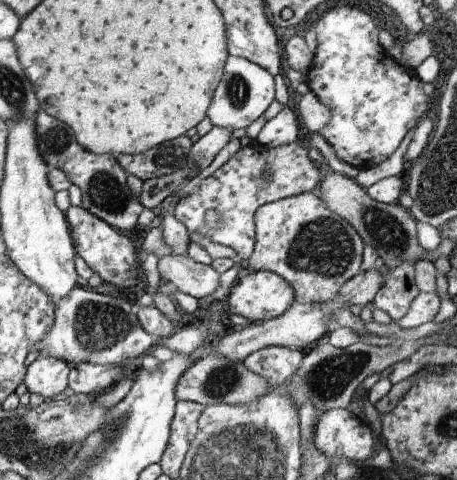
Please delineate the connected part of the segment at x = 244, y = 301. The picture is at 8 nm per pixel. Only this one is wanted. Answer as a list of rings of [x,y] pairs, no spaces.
[[[256,271],[235,281],[225,300],[227,311],[252,322],[282,316],[294,304],[294,290],[281,276]]]

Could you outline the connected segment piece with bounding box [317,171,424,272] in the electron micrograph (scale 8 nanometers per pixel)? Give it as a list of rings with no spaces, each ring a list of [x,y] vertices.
[[[334,171],[321,180],[317,193],[328,210],[347,220],[360,234],[362,242],[378,252],[380,262],[388,266],[390,272],[404,262],[415,264],[423,260],[424,250],[417,239],[416,219],[402,205],[386,204],[370,198],[366,188],[355,179]]]

